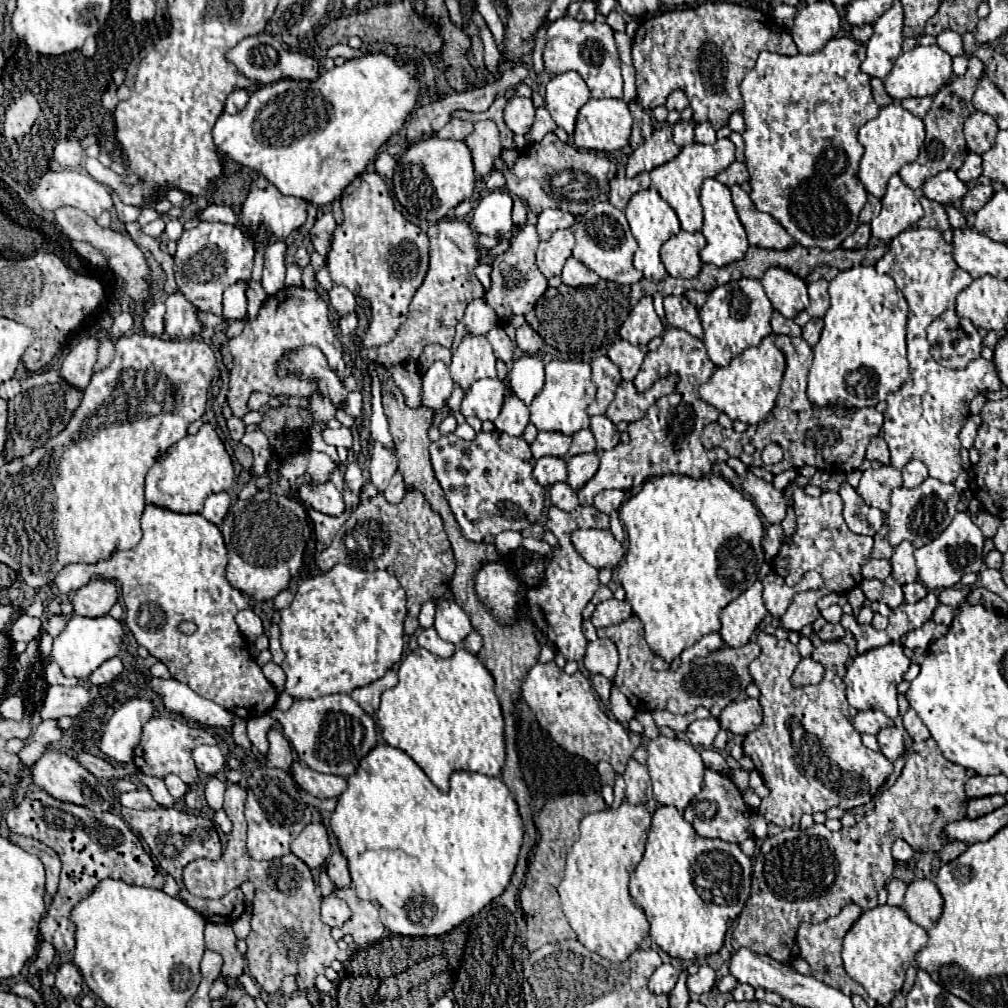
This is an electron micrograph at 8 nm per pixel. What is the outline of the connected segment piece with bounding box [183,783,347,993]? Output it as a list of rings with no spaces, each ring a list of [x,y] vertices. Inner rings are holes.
[[[227,783],[223,809],[233,821],[233,829],[227,835],[227,847],[219,861],[195,859],[183,869],[183,883],[191,895],[207,899],[220,899],[230,890],[241,884],[239,881],[251,881],[255,885],[253,899],[253,917],[251,917],[251,933],[247,941],[247,961],[249,971],[255,977],[257,985],[265,993],[275,993],[281,987],[283,977],[293,975],[297,989],[307,991],[315,987],[315,977],[323,973],[331,961],[345,959],[347,955],[337,947],[331,937],[331,927],[327,927],[319,919],[319,903],[321,891],[313,881],[311,869],[293,853],[273,861],[255,861],[249,857],[245,847],[245,807],[247,793],[235,783]],[[295,859],[295,867],[293,867]]]

